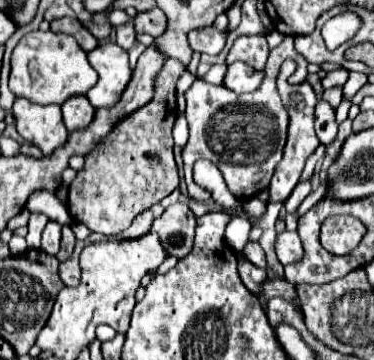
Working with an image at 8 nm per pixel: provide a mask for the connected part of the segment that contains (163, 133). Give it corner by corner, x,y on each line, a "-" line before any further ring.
166,59
164,67
160,69
156,83
154,83
154,97
150,103
140,107
140,111
134,111
132,115
120,119
116,127
84,157
84,167
78,171
76,179
70,183
68,191
68,211
76,221
82,221
88,225
90,231
102,233
102,235
116,235
134,221
134,217
154,203
160,203
164,197
168,197
174,189
180,185
176,161
172,155
172,125
176,119
176,81
184,73
184,65
176,59

